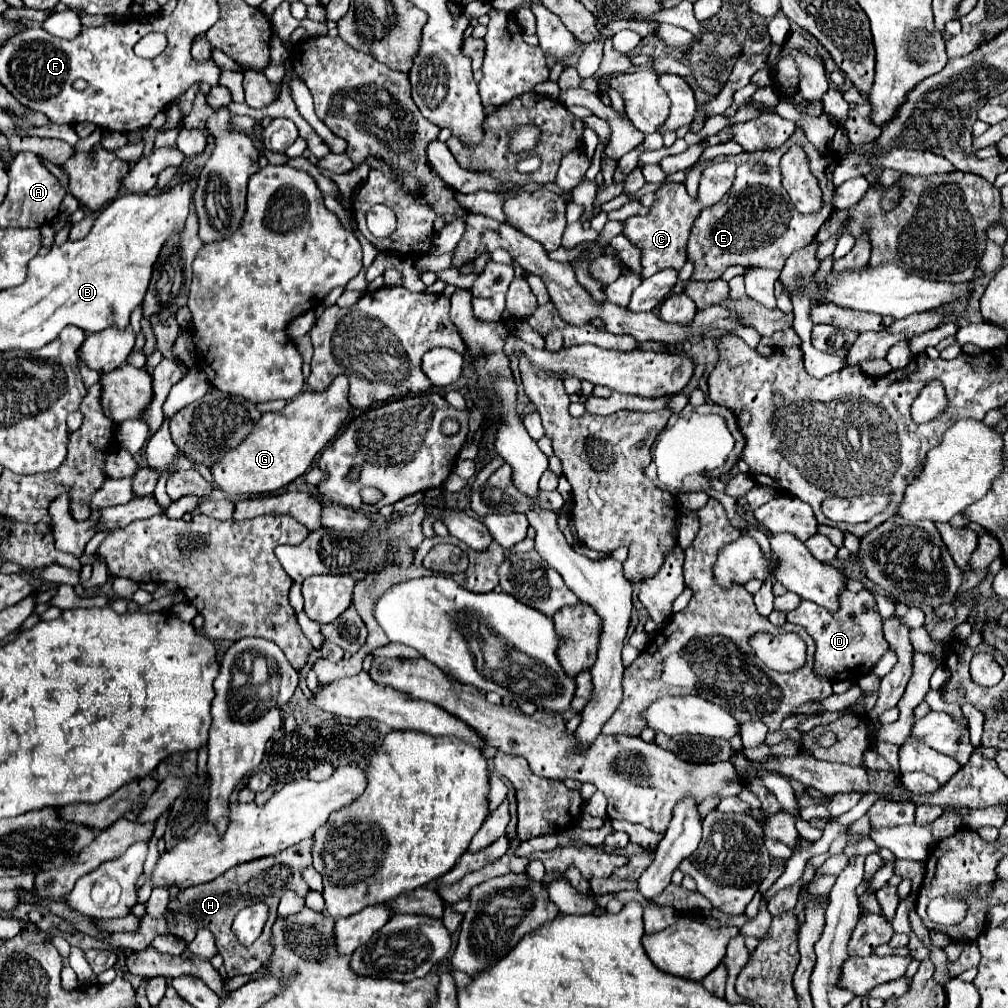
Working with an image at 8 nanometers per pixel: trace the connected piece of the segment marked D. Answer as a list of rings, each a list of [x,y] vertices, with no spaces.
[[[867,589],[859,593],[843,591],[839,599],[841,609],[837,613],[829,613],[817,603],[801,601],[801,605],[787,613],[787,621],[801,625],[815,639],[815,673],[827,677],[831,681],[855,681],[873,671],[879,659],[887,653],[887,643],[883,637],[883,619],[877,611],[875,595]]]

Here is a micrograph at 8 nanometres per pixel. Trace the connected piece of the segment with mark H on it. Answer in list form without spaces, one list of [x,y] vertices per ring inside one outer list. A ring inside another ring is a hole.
[[[305,839],[299,845],[281,851],[279,855],[269,855],[269,857],[263,857],[263,859],[253,859],[253,861],[247,861],[247,863],[239,863],[239,865],[231,867],[229,871],[225,871],[223,875],[219,875],[217,879],[213,879],[209,883],[187,887],[177,897],[177,901],[171,903],[171,907],[177,913],[177,925],[175,927],[167,927],[165,921],[153,919],[145,913],[141,917],[139,933],[113,933],[113,937],[105,943],[109,943],[111,947],[131,947],[135,951],[143,951],[151,945],[155,935],[175,935],[175,937],[183,939],[185,943],[191,943],[195,933],[201,927],[207,927],[215,937],[217,951],[223,957],[223,965],[225,965],[229,977],[255,973],[271,955],[271,927],[273,927],[275,917],[277,917],[279,899],[287,891],[293,891],[299,897],[307,897],[307,893],[309,893],[309,885],[303,879],[303,869],[311,865],[311,843],[313,843],[313,839]],[[257,901],[263,901],[263,903],[269,905],[269,921],[265,923],[265,929],[263,929],[261,937],[251,947],[245,947],[245,945],[239,945],[239,941],[231,933],[231,923],[241,909],[245,909],[245,907],[249,907],[251,903],[257,903]]]

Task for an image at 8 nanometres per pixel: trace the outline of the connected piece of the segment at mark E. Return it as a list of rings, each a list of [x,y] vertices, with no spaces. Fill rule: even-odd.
[[[796,126],[795,133],[786,141],[783,147],[775,151],[755,151],[755,153],[741,153],[731,157],[737,165],[737,179],[733,183],[733,189],[713,207],[703,209],[689,235],[687,243],[687,257],[695,261],[695,273],[693,281],[711,281],[719,279],[721,273],[729,265],[743,265],[743,267],[767,267],[781,271],[785,265],[785,259],[815,241],[821,225],[833,215],[835,211],[835,185],[831,181],[833,171],[839,163],[837,155],[821,153],[806,139],[800,126]],[[800,144],[803,147],[809,161],[811,171],[819,179],[821,191],[823,191],[823,211],[815,215],[803,215],[795,209],[795,205],[789,201],[787,191],[783,189],[779,181],[779,157],[792,147]],[[755,165],[763,165],[765,171],[755,171]]]

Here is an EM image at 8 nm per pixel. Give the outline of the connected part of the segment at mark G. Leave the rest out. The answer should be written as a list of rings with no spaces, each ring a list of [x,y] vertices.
[[[337,375],[333,383],[325,391],[303,391],[299,397],[291,399],[281,411],[277,413],[263,413],[257,421],[255,429],[247,435],[247,439],[233,451],[229,451],[221,461],[217,461],[211,467],[211,473],[215,477],[217,487],[221,487],[225,493],[239,495],[239,493],[273,493],[297,477],[305,475],[311,467],[313,459],[329,445],[331,439],[337,437],[337,433],[343,429],[343,425],[351,419],[351,403],[347,399],[349,395],[349,381],[343,375]]]

